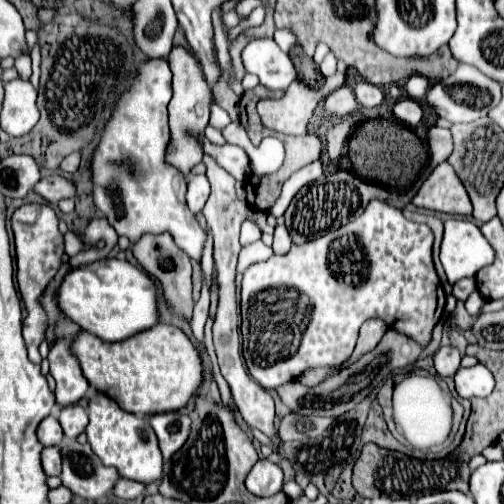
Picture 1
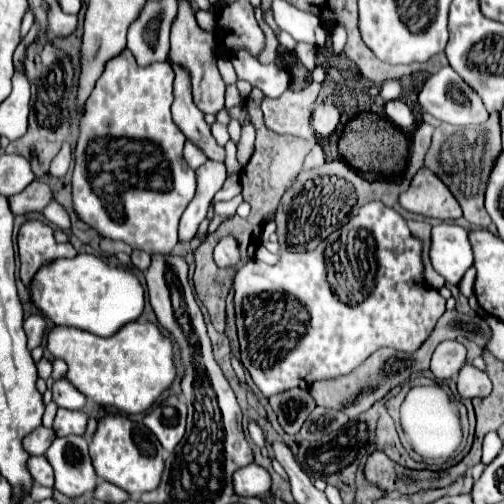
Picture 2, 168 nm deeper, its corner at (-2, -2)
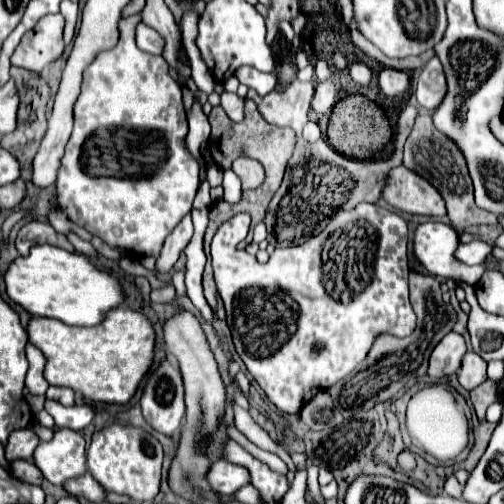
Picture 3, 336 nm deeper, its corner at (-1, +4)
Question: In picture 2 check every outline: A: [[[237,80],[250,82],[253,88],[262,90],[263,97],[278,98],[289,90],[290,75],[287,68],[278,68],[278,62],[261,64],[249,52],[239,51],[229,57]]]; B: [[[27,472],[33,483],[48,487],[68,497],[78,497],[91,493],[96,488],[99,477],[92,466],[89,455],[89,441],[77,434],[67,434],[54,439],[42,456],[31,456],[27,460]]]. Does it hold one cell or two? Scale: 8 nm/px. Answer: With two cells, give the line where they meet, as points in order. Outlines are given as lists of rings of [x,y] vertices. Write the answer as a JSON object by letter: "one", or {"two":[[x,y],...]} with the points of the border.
{"A":"one","B":{"two":[[43,454],[53,471],[53,488]]}}

